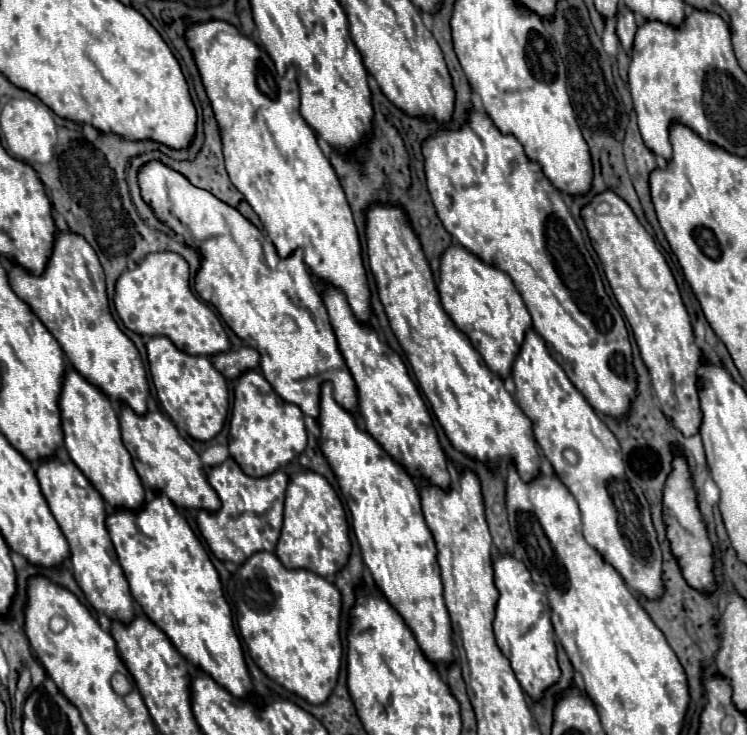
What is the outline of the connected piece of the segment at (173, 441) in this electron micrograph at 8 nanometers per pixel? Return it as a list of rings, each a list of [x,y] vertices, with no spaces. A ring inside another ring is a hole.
[[[119,404],[121,436],[127,452],[133,458],[133,466],[143,484],[155,492],[163,492],[175,506],[181,508],[207,508],[217,510],[221,506],[215,490],[207,482],[205,466],[199,454],[181,438],[175,424],[159,410],[135,414],[129,406]]]

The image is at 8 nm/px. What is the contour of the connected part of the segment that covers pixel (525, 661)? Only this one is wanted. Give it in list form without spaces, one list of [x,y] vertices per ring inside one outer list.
[[[497,554],[493,560],[493,578],[499,590],[497,612],[493,620],[493,630],[497,644],[505,658],[509,660],[521,688],[529,698],[539,700],[545,688],[559,680],[557,666],[557,650],[553,640],[553,626],[549,618],[549,600],[543,584],[535,584],[531,580],[529,570],[511,554]]]

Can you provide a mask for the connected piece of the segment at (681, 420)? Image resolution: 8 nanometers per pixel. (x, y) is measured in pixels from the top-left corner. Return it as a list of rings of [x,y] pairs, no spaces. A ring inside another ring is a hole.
[[[611,190],[597,194],[587,206],[583,206],[581,218],[615,300],[631,324],[663,414],[683,436],[693,436],[701,424],[697,366],[703,352],[693,342],[689,314],[663,254],[657,250],[655,240],[641,226],[627,202],[617,194],[611,194]]]

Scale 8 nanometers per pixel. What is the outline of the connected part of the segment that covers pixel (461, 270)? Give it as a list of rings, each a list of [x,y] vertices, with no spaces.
[[[451,244],[441,258],[437,290],[445,312],[451,316],[455,326],[467,334],[489,370],[501,378],[509,376],[525,332],[531,328],[531,316],[515,290],[513,280],[499,268],[485,264],[467,248]]]

